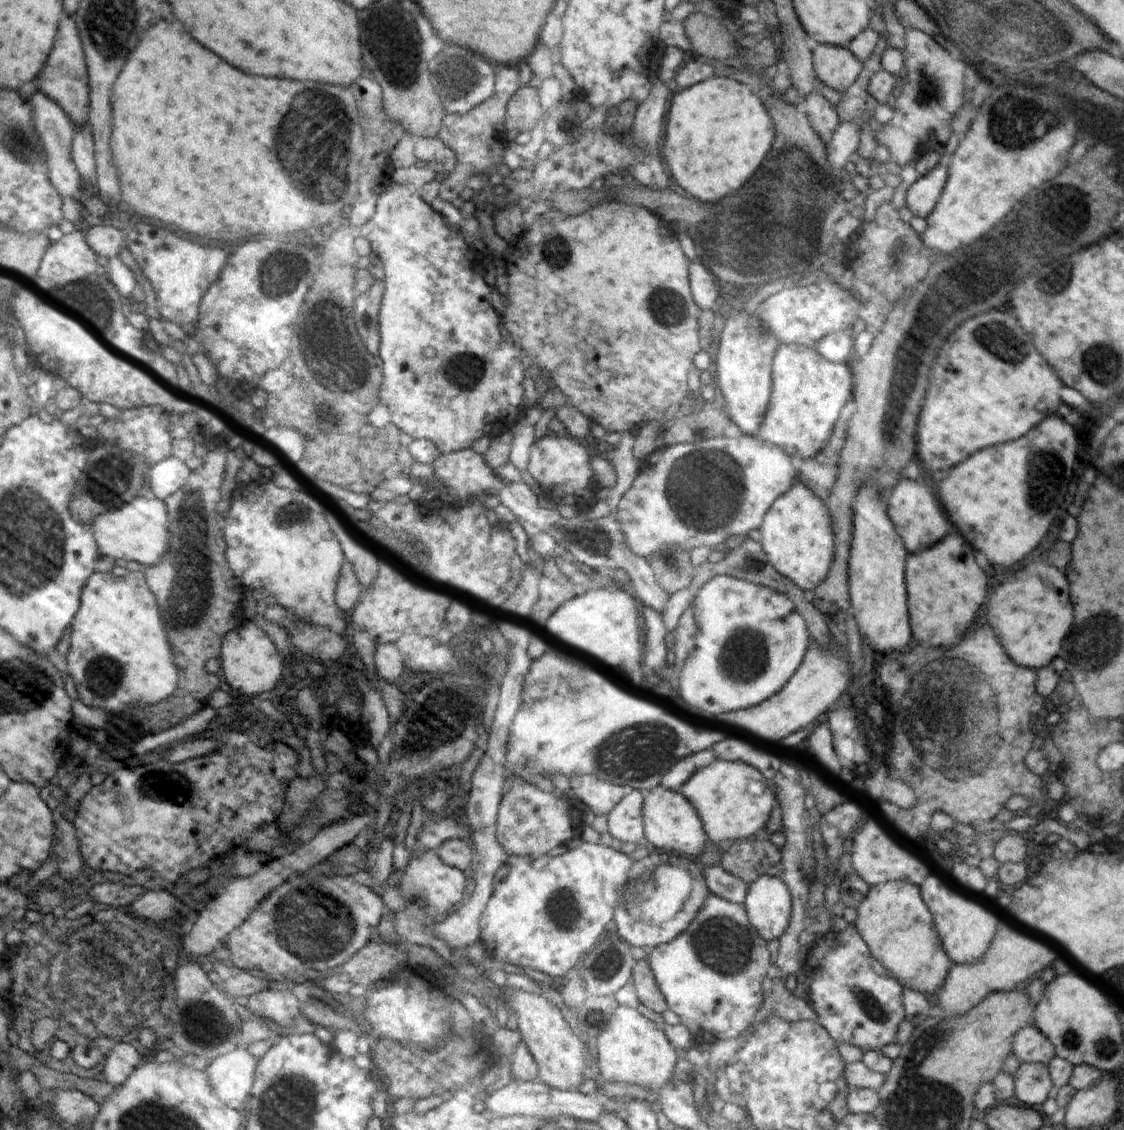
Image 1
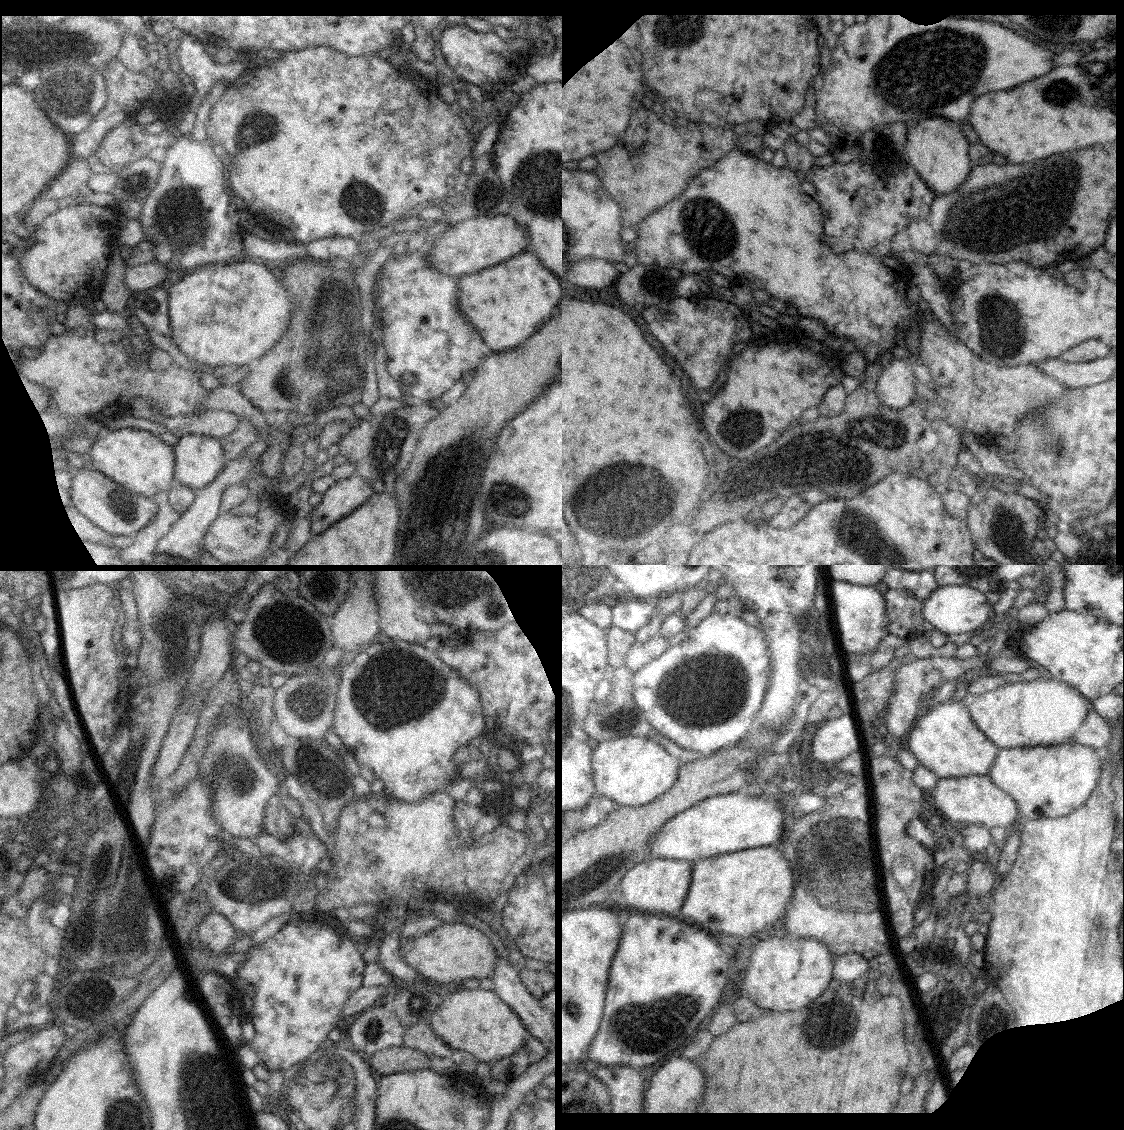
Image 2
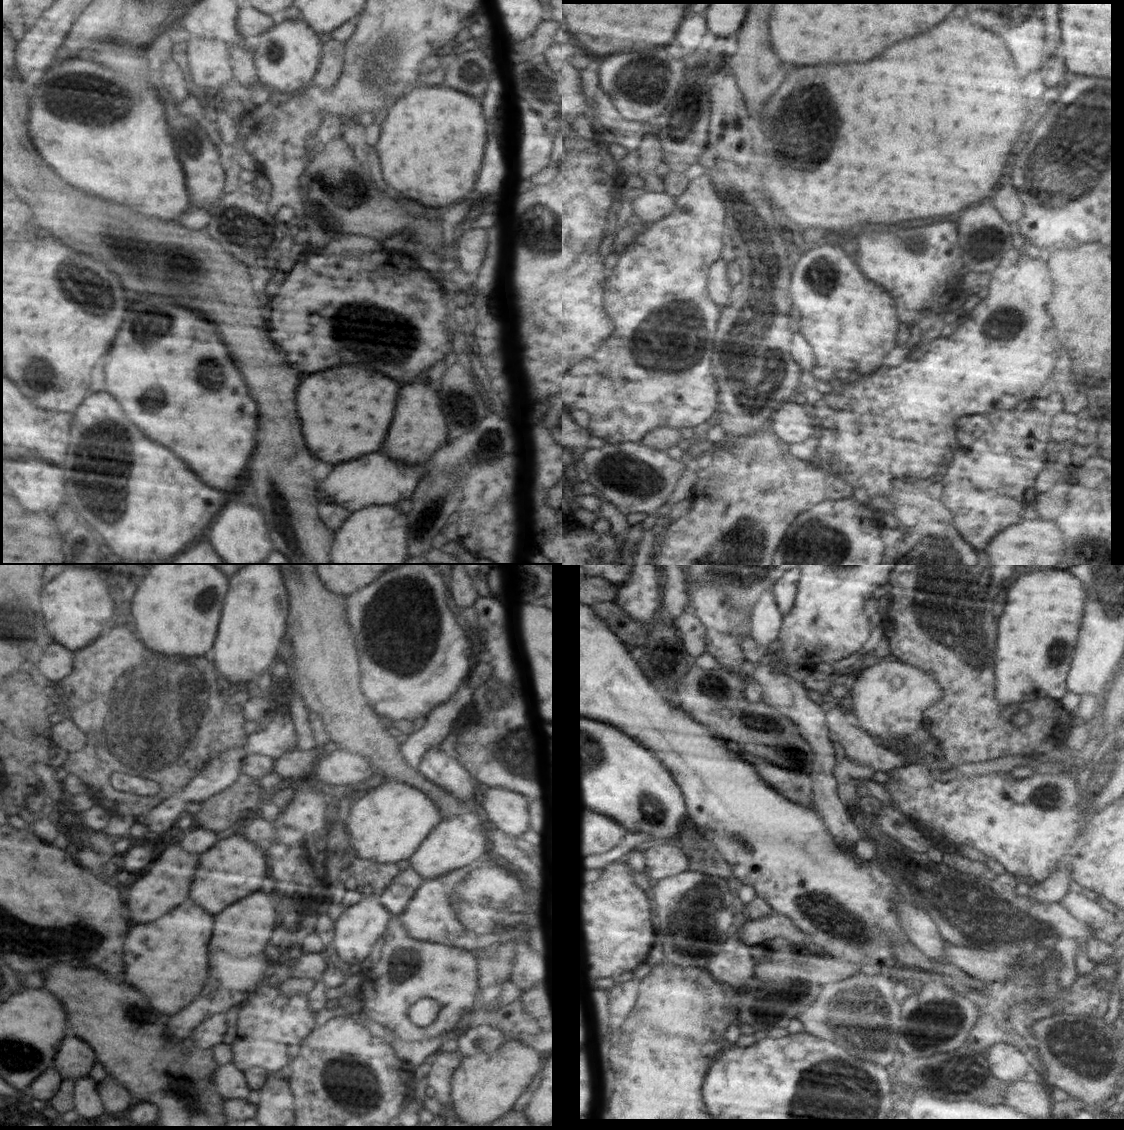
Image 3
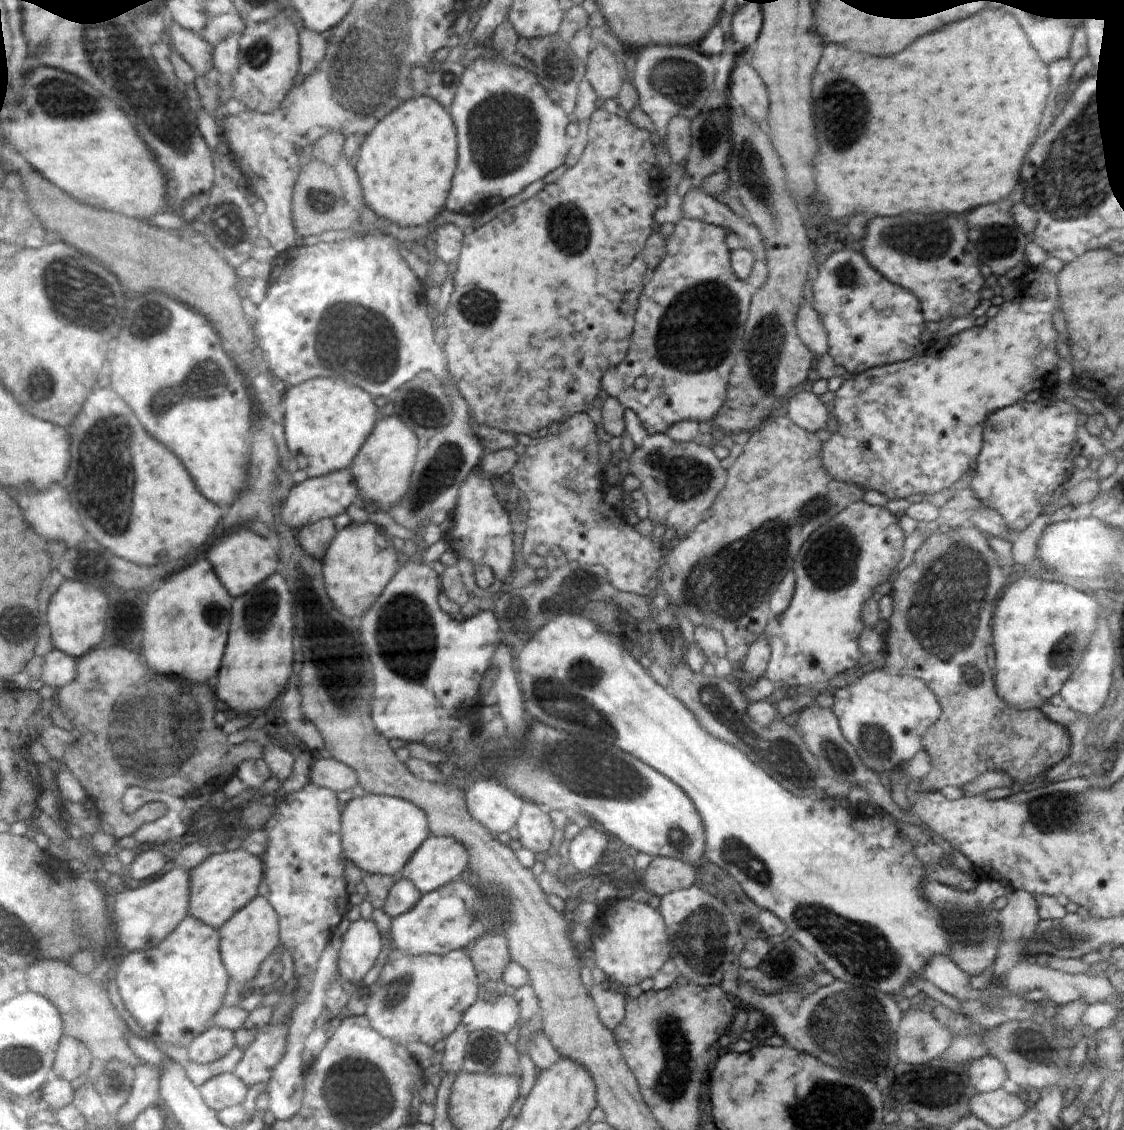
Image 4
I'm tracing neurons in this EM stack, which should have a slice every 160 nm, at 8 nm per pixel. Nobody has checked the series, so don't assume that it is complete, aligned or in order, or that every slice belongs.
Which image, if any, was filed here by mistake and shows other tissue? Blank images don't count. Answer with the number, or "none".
none

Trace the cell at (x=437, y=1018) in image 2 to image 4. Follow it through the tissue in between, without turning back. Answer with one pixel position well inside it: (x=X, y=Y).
(x=479, y=1102)

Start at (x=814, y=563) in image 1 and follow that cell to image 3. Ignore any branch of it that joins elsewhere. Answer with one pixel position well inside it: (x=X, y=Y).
(x=371, y=547)

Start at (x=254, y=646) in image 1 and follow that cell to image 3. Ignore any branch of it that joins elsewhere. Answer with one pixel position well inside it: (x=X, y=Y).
(x=890, y=701)

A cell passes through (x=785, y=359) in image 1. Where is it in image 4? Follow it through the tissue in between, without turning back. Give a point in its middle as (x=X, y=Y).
(x=327, y=421)

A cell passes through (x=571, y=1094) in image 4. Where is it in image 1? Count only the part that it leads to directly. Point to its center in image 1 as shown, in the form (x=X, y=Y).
(x=557, y=1052)

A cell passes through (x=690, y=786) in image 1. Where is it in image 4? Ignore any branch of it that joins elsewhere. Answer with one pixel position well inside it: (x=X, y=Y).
(x=381, y=832)

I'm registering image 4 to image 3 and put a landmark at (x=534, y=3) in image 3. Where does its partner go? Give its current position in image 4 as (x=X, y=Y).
(x=555, y=4)

